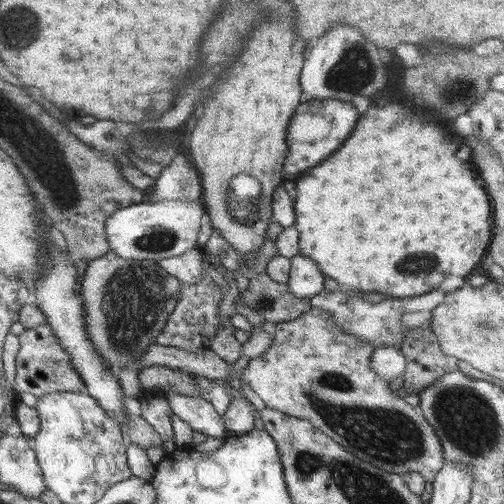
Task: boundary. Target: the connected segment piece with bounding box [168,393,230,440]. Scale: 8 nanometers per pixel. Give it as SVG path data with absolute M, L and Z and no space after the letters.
M171 394L168 395L172 414L182 418L188 426L207 437L225 439L230 436L229 430L224 426L222 415L218 415L212 403L205 397L196 395Z

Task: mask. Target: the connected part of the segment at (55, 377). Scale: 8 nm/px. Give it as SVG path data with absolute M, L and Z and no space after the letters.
M46 322L36 328L26 329L18 336L20 349L16 355L16 389L18 393L30 392L38 399L50 392L86 393L86 385L78 371L71 365L69 354L57 341L51 326Z

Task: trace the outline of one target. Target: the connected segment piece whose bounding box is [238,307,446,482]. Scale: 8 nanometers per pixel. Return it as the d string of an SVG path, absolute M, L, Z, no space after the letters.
M311 307L294 320L279 322L272 326L272 330L275 333L269 349L262 356L250 359L246 369L238 373L268 408L310 422L348 452L376 468L396 474L417 472L425 478L425 482L433 482L446 461L440 439L425 420L421 409L406 403L390 389L390 381L371 369L370 355L376 348L365 340L342 332L329 312L316 307Z

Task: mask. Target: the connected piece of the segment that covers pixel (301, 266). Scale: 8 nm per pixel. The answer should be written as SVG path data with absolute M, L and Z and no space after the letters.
M298 253L291 258L291 269L287 283L290 293L311 299L324 290L324 274L313 258Z

